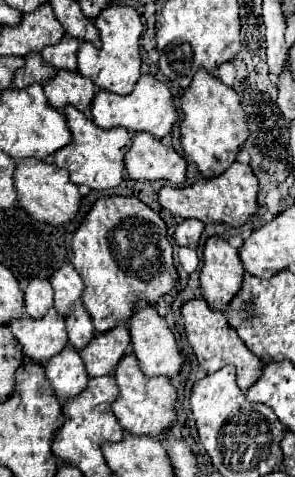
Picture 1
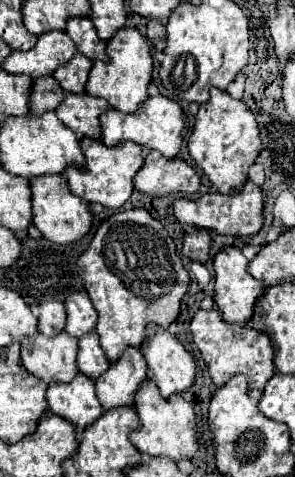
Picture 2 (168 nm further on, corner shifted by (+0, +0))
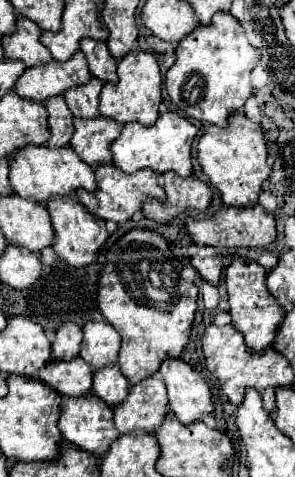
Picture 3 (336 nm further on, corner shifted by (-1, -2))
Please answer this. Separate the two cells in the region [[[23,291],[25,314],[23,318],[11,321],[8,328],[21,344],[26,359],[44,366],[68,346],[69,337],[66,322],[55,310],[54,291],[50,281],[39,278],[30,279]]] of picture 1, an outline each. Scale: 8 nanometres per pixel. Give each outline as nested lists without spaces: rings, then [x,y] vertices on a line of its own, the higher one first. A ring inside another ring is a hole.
[[[34,278],[30,279],[24,291],[24,316],[41,319],[54,307],[54,291],[50,281]]]
[[[55,307],[41,319],[23,315],[11,321],[8,328],[21,344],[26,359],[41,366],[60,354],[69,343],[66,322]]]

